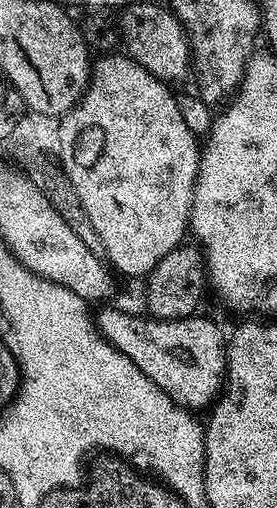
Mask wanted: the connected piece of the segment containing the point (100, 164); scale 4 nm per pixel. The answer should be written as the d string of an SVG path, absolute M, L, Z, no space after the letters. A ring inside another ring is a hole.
M105 52L98 58L101 59L98 62L96 59L92 63L89 87L85 90L84 97L76 106L73 106L72 109L60 117L61 169L69 177L79 200L82 201L87 216L91 220L91 224L94 225L95 232L99 234L103 247L106 248L106 259L111 263L112 269L117 272L122 270L125 274L148 276L155 268L155 264L159 264L159 260L163 260L163 256L167 256L167 252L171 252L177 246L182 245L184 238L181 237L184 236L185 230L187 234L190 229L193 212L193 190L197 186L197 168L201 165L199 138L192 134L191 129L187 128L187 123L183 120L183 115L179 110L178 95L169 91L172 90L170 83L160 82L158 78L151 76L151 72L147 72L147 68L143 68L135 59L124 52Z

